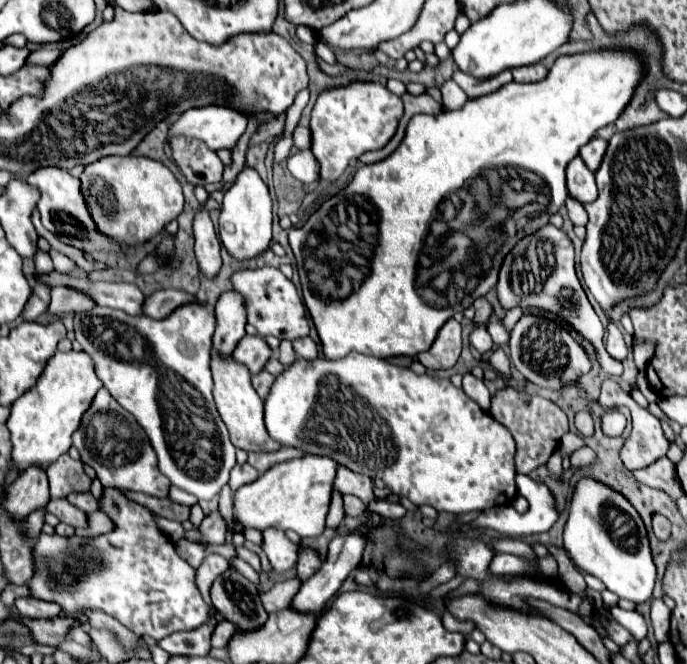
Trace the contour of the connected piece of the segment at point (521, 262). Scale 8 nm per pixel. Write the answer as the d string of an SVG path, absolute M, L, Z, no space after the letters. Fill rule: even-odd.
M548 223L542 229L538 229L536 233L518 241L518 245L506 255L506 259L500 267L500 281L498 281L496 289L498 289L498 299L504 309L512 309L516 305L522 309L538 307L538 309L554 311L556 315L560 315L584 339L588 339L594 345L600 367L606 375L610 375L610 377L622 375L622 363L614 361L602 345L604 327L602 327L598 315L594 313L582 285L578 283L578 277L574 271L574 247L562 229L556 229L554 225Z

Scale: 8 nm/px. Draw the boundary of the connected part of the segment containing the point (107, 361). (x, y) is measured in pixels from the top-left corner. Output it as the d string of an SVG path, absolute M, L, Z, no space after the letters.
M190 303L176 309L170 317L158 321L148 315L128 315L110 307L94 307L74 315L74 333L82 349L96 361L96 375L110 391L110 395L130 411L150 437L158 455L158 469L172 485L196 495L198 499L212 499L219 493L219 511L228 523L225 542L232 544L234 534L233 492L228 483L230 469L236 465L236 447L228 437L228 429L216 413L212 399L210 347L216 327L214 307L208 303Z

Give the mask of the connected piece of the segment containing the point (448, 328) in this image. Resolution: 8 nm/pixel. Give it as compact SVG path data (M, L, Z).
M448 319L440 329L434 345L418 355L418 361L426 369L452 369L460 357L462 339L460 339L460 323L456 319Z

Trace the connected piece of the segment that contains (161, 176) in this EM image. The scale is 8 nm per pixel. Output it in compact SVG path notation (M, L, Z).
M104 157L92 165L86 165L82 175L82 193L88 201L96 227L108 237L116 237L122 245L142 245L156 237L166 223L174 221L182 213L184 197L180 183L168 167L148 157Z

